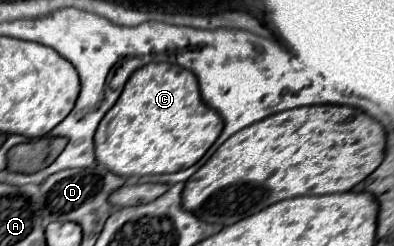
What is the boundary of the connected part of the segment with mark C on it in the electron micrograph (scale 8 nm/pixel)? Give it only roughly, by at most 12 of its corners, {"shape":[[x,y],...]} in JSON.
{"shape":[[140,67],[94,135],[116,175],[198,163],[224,121],[192,71]]}

